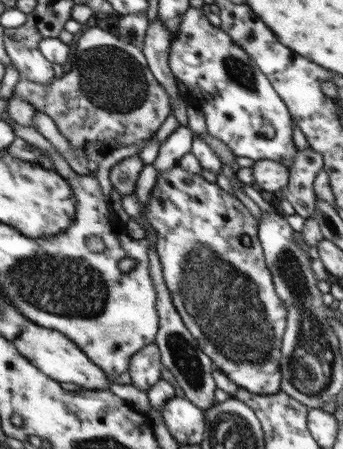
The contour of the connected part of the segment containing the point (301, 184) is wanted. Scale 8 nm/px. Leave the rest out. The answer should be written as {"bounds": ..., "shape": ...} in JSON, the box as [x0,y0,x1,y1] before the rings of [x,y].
{"bounds":[285,148,322,219],"shape":[[[311,148],[297,150],[288,169],[289,184],[285,199],[292,205],[294,213],[307,219],[316,211],[315,193],[312,184],[322,170],[322,155]]]}

